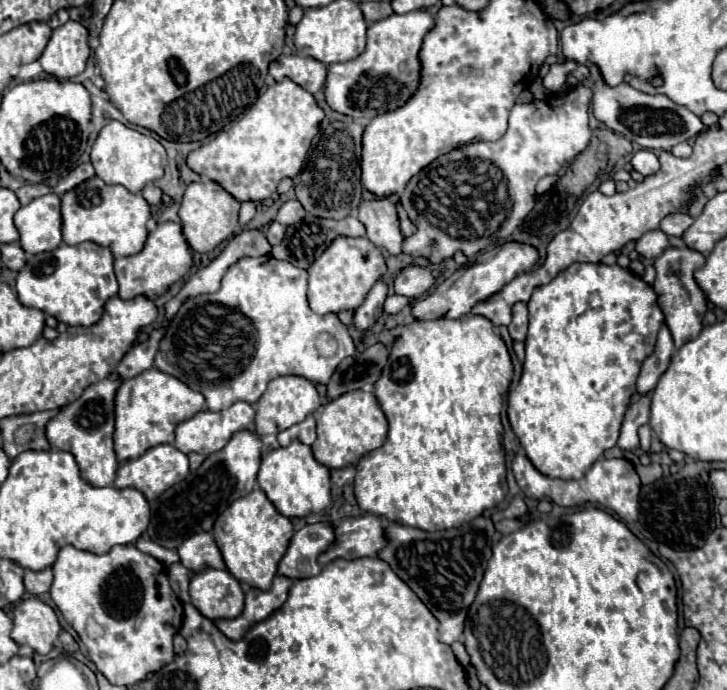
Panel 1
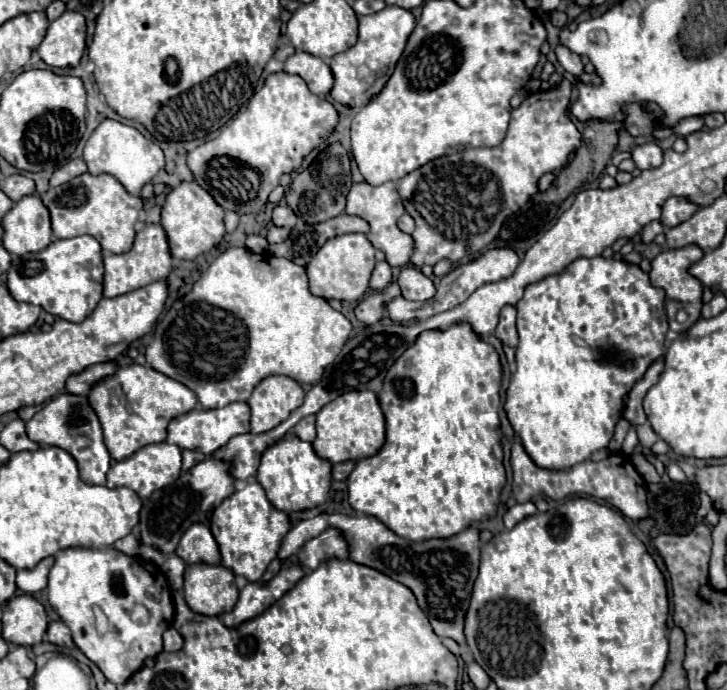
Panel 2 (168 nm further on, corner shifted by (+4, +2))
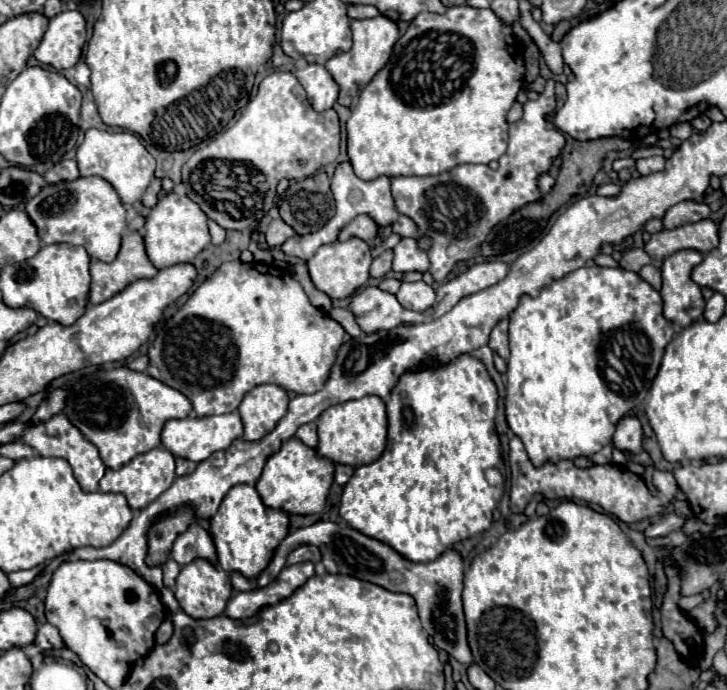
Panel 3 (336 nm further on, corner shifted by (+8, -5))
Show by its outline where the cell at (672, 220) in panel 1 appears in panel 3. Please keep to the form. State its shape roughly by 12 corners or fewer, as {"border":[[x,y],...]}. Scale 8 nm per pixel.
{"border":[[682,201],[662,217],[664,229],[696,223],[710,215],[708,205]]}

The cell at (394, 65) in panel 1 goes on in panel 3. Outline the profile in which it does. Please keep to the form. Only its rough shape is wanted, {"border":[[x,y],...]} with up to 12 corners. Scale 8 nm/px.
{"border":[[386,15],[352,21],[354,45],[326,69],[354,109],[388,63],[400,29]]}

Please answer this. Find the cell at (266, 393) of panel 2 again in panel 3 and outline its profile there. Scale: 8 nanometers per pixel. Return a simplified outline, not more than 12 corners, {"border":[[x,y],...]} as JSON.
{"border":[[258,385],[238,411],[246,441],[270,433],[288,411],[288,393]]}

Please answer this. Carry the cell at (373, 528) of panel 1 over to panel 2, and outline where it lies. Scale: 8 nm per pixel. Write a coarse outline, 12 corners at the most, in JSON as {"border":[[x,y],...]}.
{"border":[[336,528],[308,540],[296,562],[312,570],[328,558],[348,558]]}

